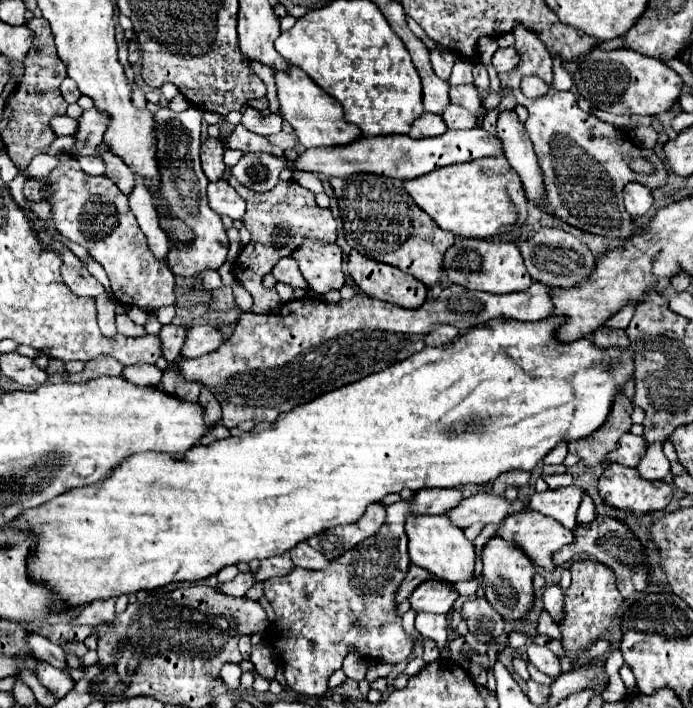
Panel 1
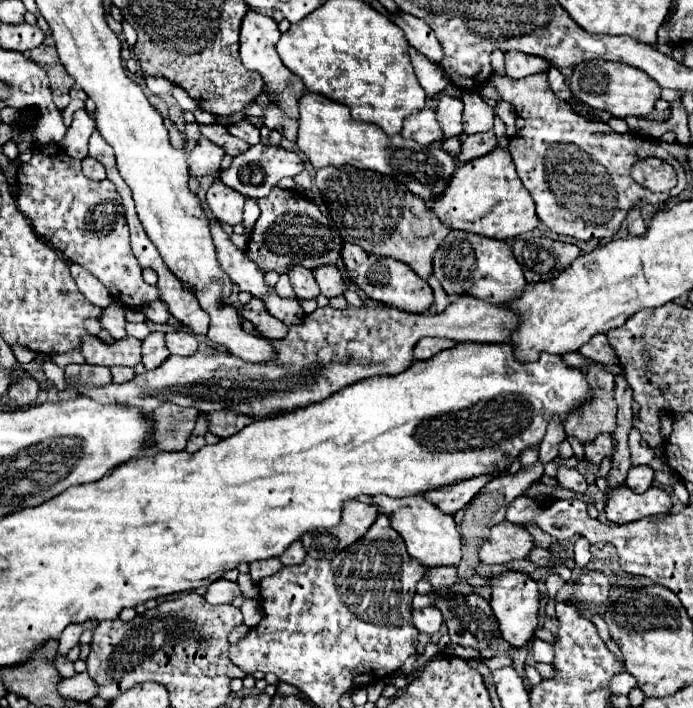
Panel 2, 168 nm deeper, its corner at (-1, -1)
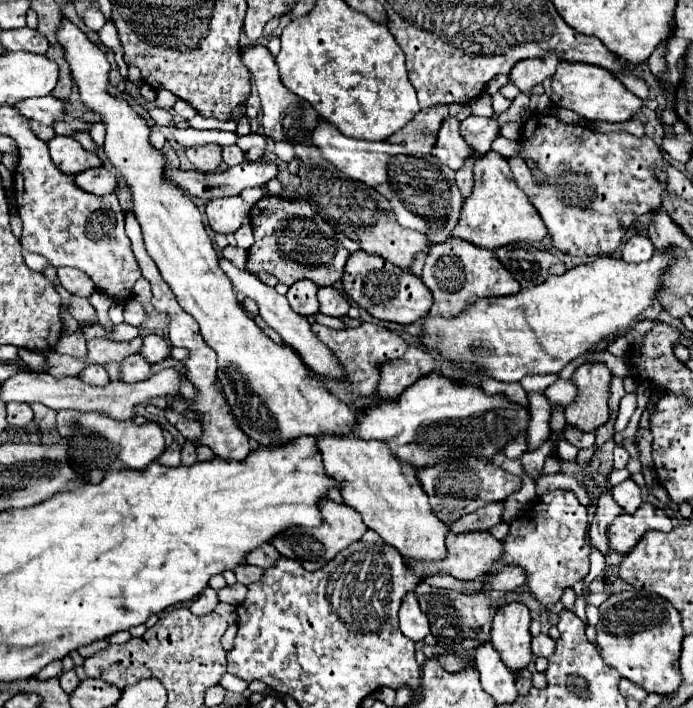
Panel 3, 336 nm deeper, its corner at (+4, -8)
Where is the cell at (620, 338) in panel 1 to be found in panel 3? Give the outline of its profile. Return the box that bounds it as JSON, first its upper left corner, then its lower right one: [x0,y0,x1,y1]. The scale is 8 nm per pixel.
[588,491,622,557]

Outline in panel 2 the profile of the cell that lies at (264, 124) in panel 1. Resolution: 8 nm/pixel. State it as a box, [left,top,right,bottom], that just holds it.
[229,120,261,144]

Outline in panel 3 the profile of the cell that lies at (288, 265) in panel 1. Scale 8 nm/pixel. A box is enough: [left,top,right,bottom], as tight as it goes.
[286,281,318,315]

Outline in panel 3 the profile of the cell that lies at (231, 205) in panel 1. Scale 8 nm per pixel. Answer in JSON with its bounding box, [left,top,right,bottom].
[206,197,250,233]

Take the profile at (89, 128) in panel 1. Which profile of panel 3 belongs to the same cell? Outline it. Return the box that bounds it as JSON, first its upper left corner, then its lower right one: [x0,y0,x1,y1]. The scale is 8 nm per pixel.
[48,137,104,175]

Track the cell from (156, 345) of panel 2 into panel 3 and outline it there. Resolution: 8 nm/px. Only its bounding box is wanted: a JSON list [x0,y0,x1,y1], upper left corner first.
[118,353,152,383]

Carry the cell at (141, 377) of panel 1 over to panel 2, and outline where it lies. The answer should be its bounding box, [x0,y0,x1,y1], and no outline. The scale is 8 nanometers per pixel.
[111,366,135,384]

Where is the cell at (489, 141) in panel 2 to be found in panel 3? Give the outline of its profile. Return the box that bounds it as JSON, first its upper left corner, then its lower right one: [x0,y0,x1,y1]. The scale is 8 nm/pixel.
[456,159,476,199]

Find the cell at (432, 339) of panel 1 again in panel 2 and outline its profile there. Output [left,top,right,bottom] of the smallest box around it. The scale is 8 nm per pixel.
[415,338,455,360]

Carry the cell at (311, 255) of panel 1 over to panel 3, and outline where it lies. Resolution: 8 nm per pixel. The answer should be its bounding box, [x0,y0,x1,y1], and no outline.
[318,287,350,317]

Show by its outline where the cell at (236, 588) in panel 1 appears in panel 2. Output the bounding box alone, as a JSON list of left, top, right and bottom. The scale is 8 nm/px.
[205,578,241,604]

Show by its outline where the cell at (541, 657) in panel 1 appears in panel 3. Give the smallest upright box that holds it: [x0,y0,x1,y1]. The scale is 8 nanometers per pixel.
[532,633,556,657]

